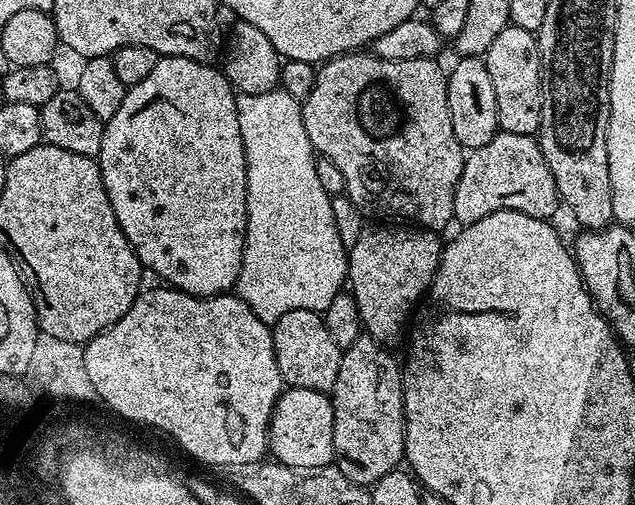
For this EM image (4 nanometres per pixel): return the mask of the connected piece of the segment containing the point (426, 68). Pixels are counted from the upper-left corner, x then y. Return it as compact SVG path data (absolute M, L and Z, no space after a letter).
M354 51L342 53L339 57L331 57L317 69L315 87L311 87L311 95L301 102L301 114L303 115L303 127L307 127L307 139L311 139L314 150L320 156L331 159L335 167L343 175L345 184L344 196L357 209L365 213L378 213L381 219L404 219L414 226L422 229L442 231L454 220L455 191L461 178L461 172L465 166L466 150L461 148L459 139L455 139L455 127L451 127L451 111L447 103L447 83L449 78L446 70L437 66L438 62L432 57L416 57L415 59L395 59L384 61L372 51Z

